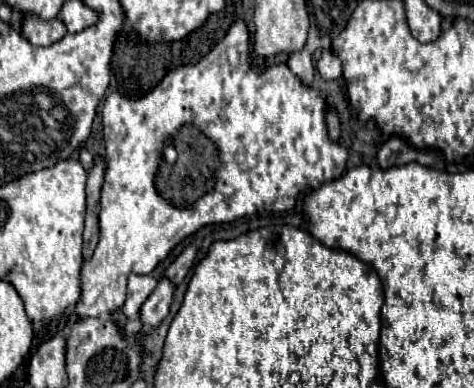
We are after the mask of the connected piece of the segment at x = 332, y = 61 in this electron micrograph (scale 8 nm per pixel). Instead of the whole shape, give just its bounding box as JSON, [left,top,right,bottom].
[317,49,342,80]

